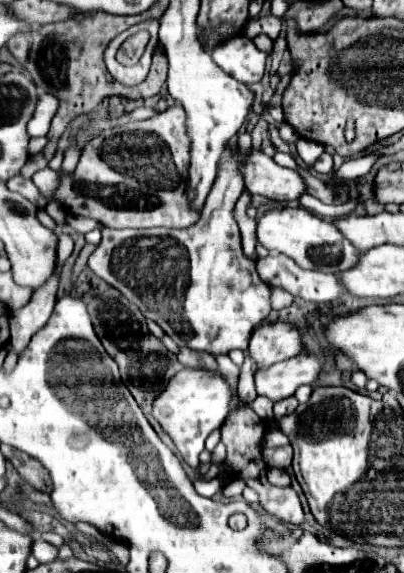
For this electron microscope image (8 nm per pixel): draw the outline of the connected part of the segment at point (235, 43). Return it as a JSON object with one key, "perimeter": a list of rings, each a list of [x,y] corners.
{"perimeter":[[[243,35],[231,37],[229,41],[215,47],[211,51],[211,57],[221,69],[225,69],[229,75],[243,83],[259,81],[263,77],[263,67],[267,59],[267,55]]]}

